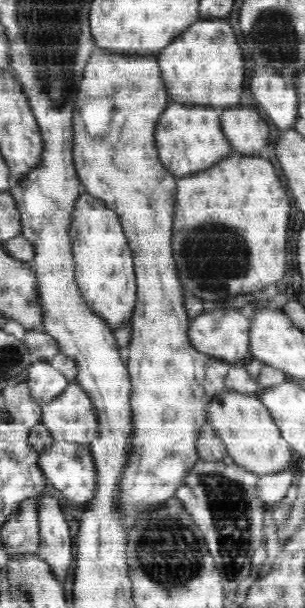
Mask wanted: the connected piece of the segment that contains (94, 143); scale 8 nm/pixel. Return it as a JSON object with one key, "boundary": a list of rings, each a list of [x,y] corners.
{"boundary":[[[96,48],[85,66],[73,113],[73,164],[82,190],[101,198],[106,206],[117,212],[133,252],[136,271],[137,299],[129,322],[132,336],[126,363],[132,386],[129,403],[133,429],[127,467],[121,473],[117,495],[119,514],[128,533],[141,517],[163,508],[167,501],[176,497],[199,458],[197,439],[207,418],[209,401],[225,389],[224,379],[230,368],[229,362],[199,352],[189,341],[192,319],[185,308],[183,286],[177,275],[172,248],[178,178],[159,161],[155,141],[159,115],[165,111],[170,99],[159,65],[156,55],[123,57]]]}

